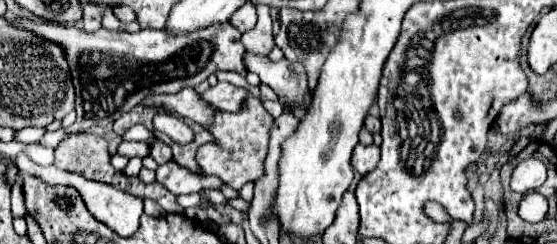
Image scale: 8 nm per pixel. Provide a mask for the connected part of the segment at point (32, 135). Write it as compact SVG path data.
M24 128L16 132L16 140L20 142L38 142L46 134L44 128Z

